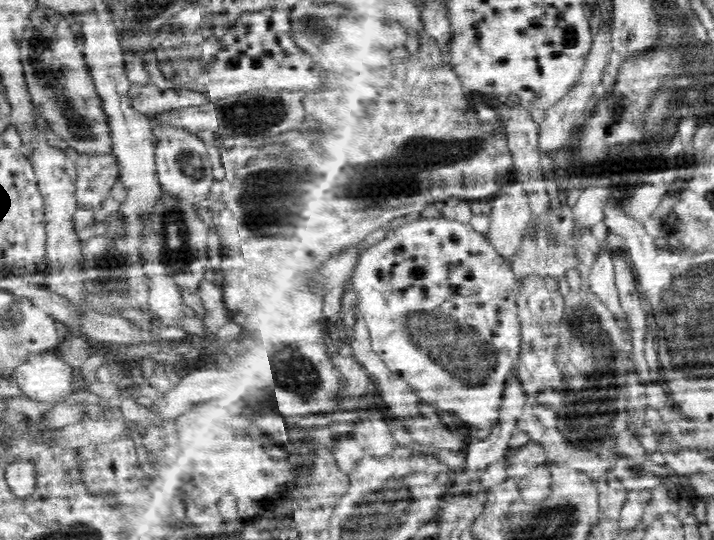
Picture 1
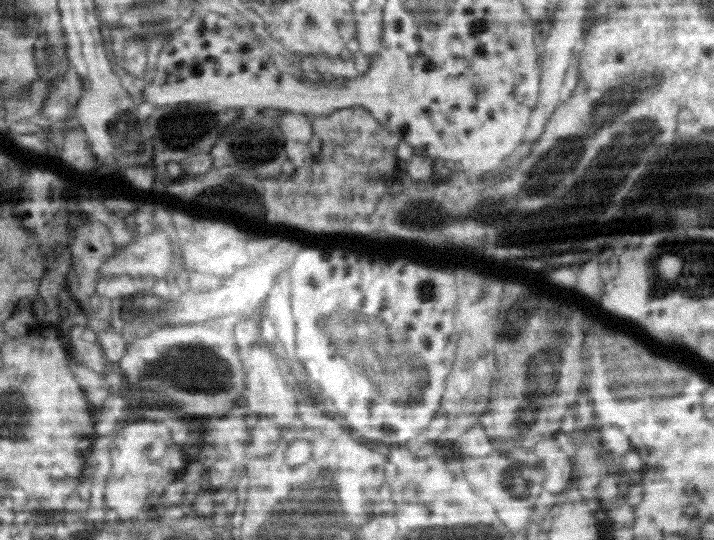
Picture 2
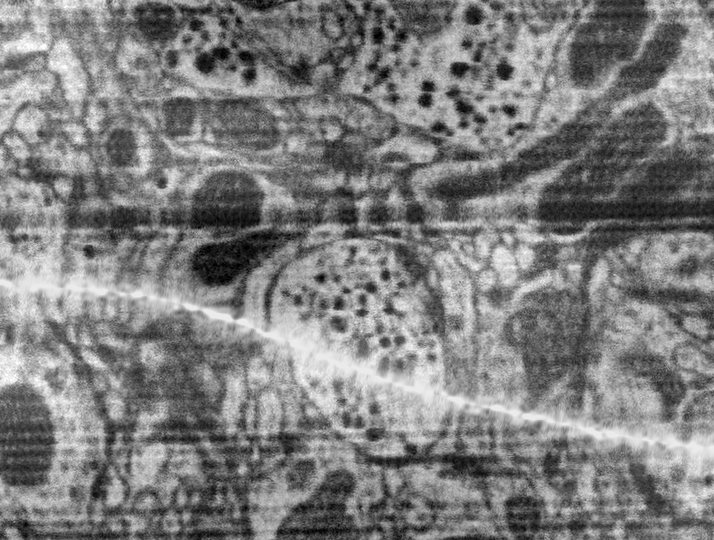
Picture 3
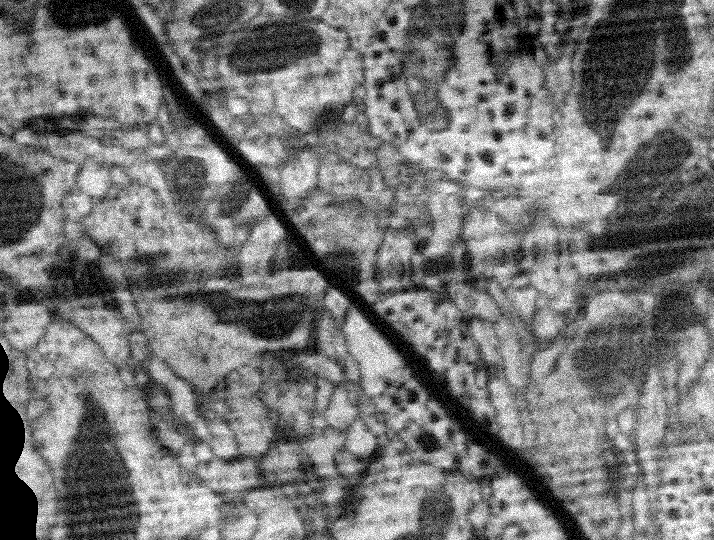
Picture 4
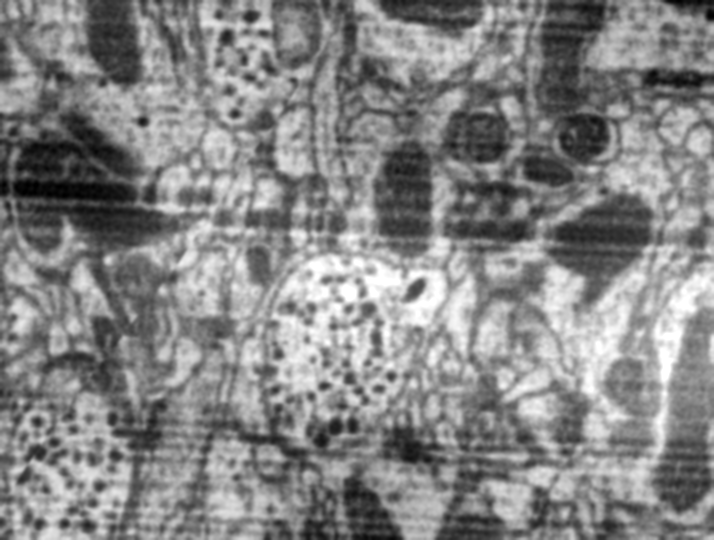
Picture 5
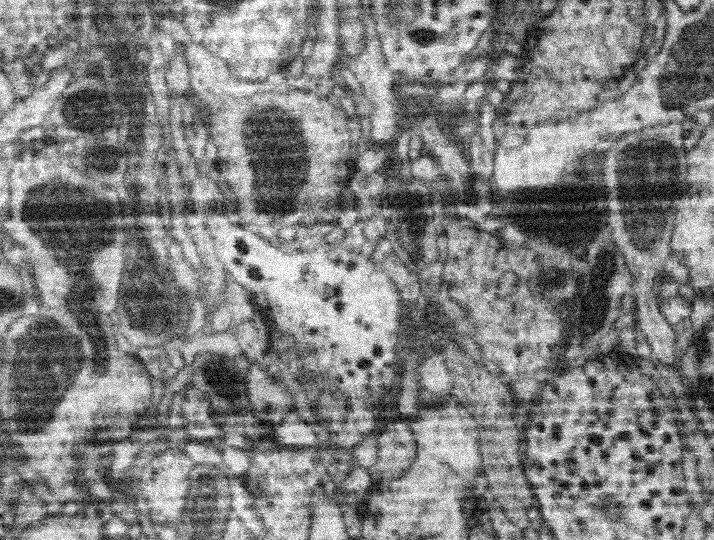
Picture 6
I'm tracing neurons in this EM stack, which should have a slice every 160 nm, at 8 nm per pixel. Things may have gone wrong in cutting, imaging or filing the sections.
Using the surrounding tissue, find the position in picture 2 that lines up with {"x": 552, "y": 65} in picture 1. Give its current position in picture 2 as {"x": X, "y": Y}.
{"x": 491, "y": 115}

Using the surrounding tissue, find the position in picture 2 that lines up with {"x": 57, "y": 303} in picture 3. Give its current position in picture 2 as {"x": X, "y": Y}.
{"x": 55, "y": 286}

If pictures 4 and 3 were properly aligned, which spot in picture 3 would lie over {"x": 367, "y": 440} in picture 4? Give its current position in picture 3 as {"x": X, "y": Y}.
{"x": 285, "y": 410}

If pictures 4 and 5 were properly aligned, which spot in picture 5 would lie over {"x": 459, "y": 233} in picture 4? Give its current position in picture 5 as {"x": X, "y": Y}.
{"x": 287, "y": 190}

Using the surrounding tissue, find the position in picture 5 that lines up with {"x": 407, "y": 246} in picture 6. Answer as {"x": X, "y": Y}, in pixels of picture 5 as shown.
{"x": 269, "y": 270}

